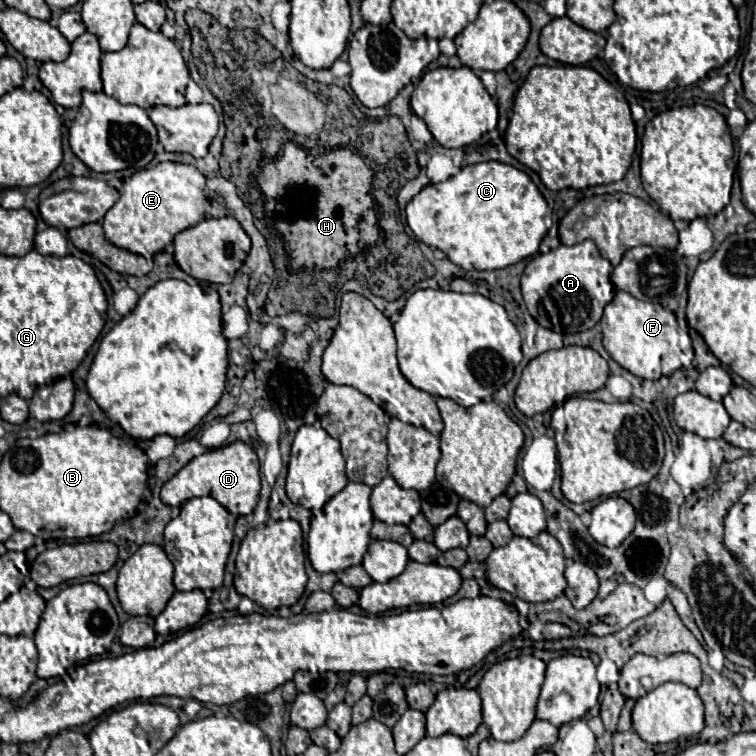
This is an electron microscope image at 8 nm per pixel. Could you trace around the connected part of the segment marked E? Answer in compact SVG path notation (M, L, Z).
M162 162L154 168L138 170L124 182L118 202L104 216L106 240L118 248L152 260L152 256L162 252L178 232L204 220L204 186L206 178L190 164Z

